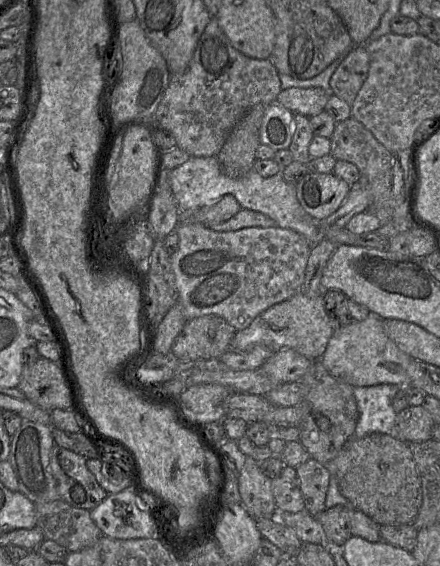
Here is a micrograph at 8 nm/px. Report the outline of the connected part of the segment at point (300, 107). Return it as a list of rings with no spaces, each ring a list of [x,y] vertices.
[[[288,88],[282,90],[276,102],[292,113],[312,117],[325,110],[330,96],[322,88]]]

